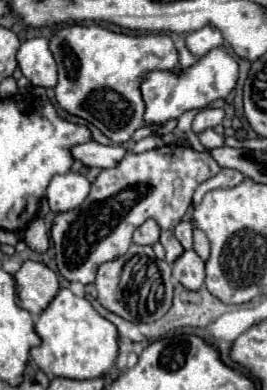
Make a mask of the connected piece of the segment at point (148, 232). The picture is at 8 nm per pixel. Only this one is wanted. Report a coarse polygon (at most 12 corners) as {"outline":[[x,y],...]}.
{"outline":[[154,219],[144,221],[134,233],[134,243],[154,245],[160,227]]}

